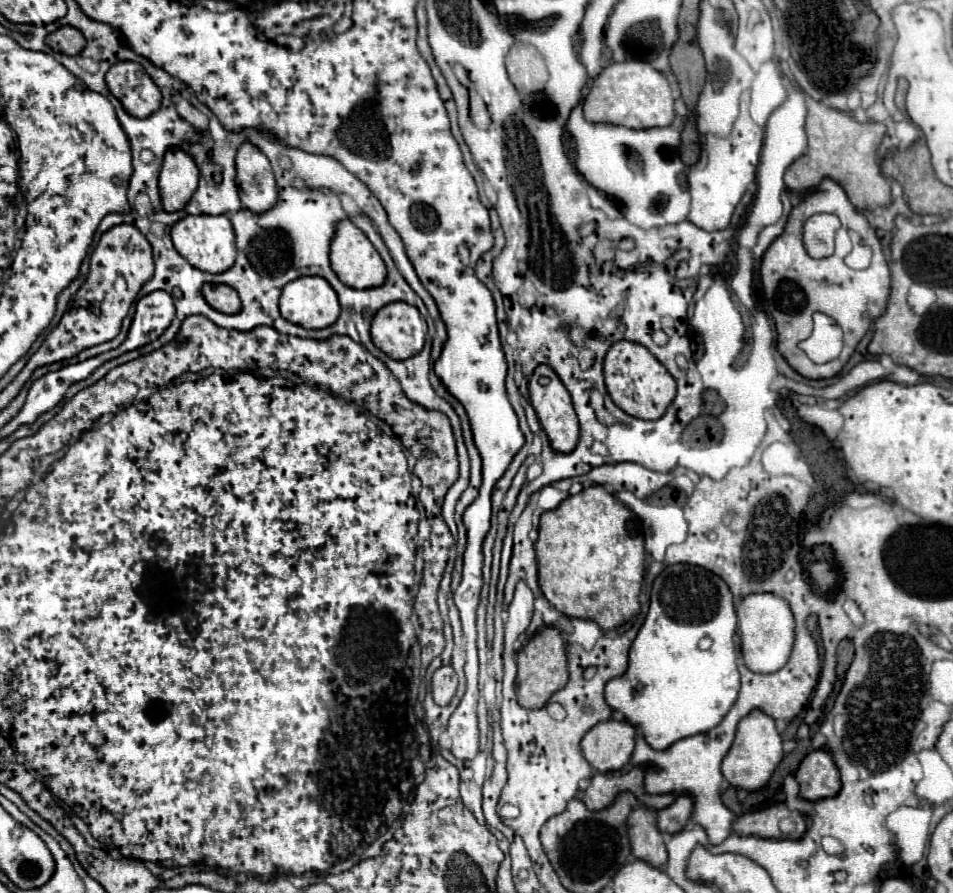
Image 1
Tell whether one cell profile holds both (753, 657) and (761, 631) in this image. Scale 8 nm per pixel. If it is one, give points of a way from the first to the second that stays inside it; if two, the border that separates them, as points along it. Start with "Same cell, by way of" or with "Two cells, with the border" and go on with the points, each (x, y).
Same cell, by way of (755, 644)

